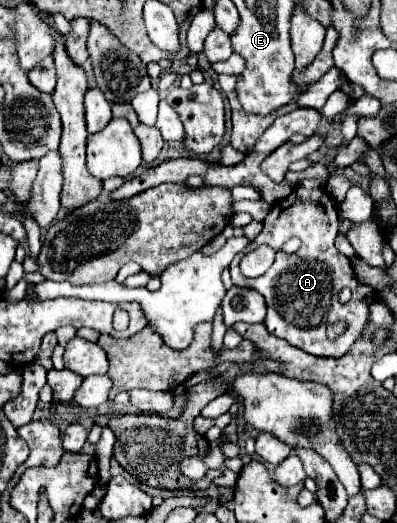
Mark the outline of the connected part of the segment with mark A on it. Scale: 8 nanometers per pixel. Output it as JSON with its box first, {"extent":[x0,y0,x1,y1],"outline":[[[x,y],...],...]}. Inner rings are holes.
{"extent":[231,184,375,358],"outline":[[[297,184],[287,198],[273,204],[273,208],[263,220],[261,234],[253,240],[253,244],[265,242],[277,250],[273,266],[259,278],[245,278],[239,272],[239,260],[243,252],[237,254],[231,262],[233,284],[253,288],[265,296],[267,330],[273,336],[283,338],[289,344],[313,356],[339,358],[341,354],[347,354],[349,348],[355,344],[355,340],[361,338],[369,322],[369,306],[375,302],[375,290],[359,282],[349,258],[335,248],[337,232],[339,232],[339,204],[327,194],[325,188],[307,190],[305,186]],[[289,238],[301,240],[301,248],[295,254],[281,252],[281,246]],[[343,288],[349,288],[353,292],[353,298],[347,304],[339,302],[339,292]],[[339,320],[347,322],[347,330],[337,340],[327,340],[325,328]]]}

